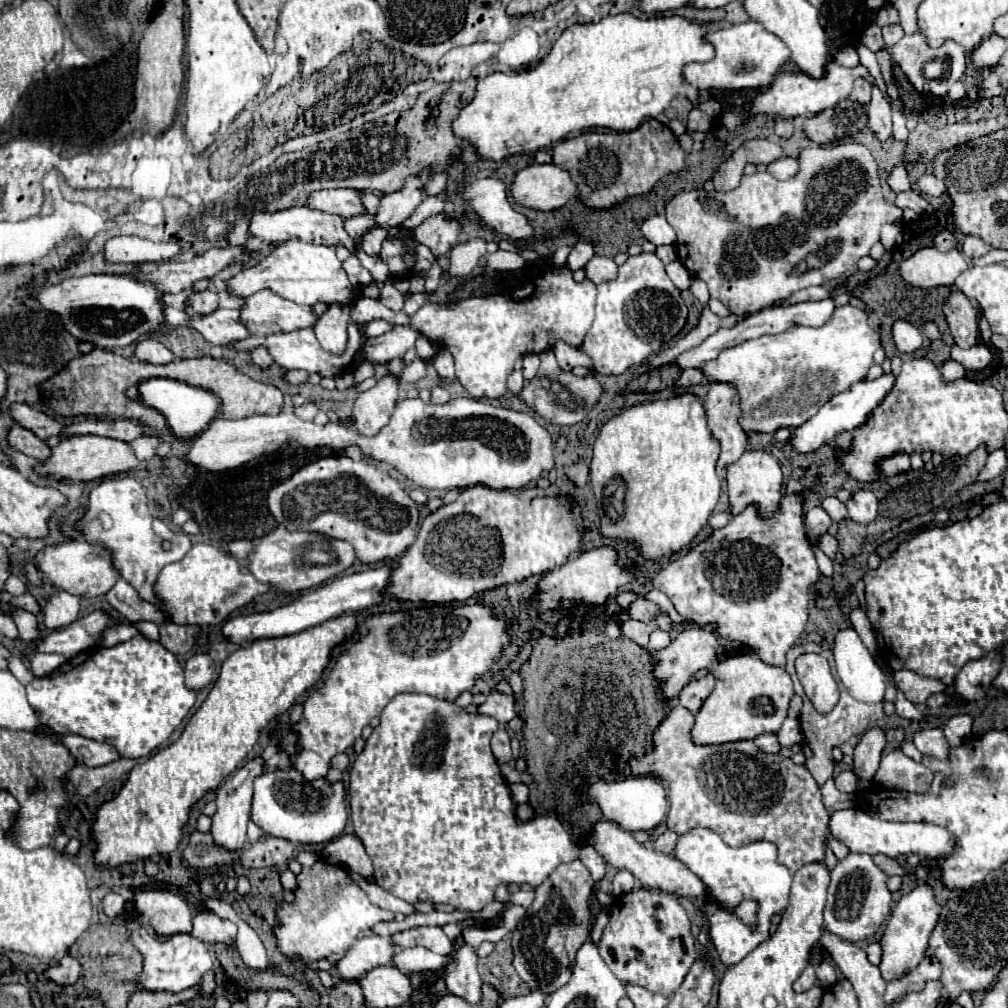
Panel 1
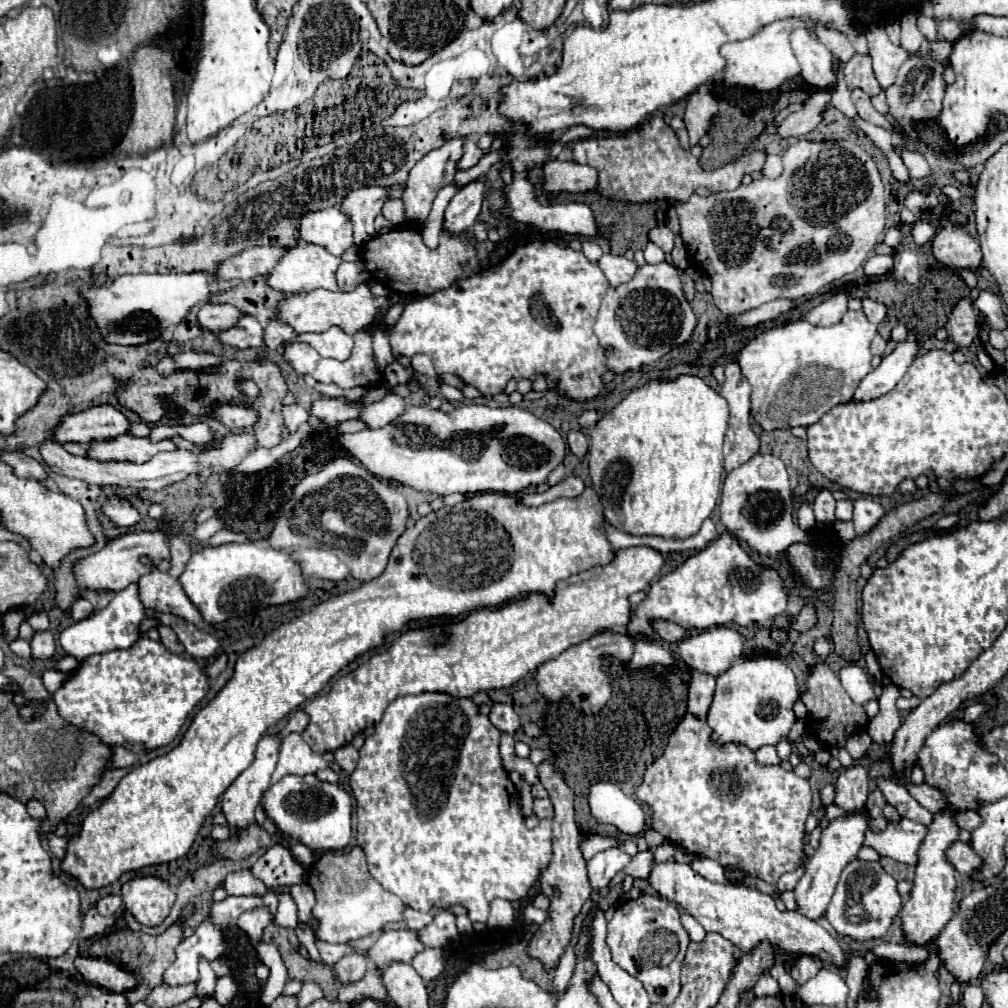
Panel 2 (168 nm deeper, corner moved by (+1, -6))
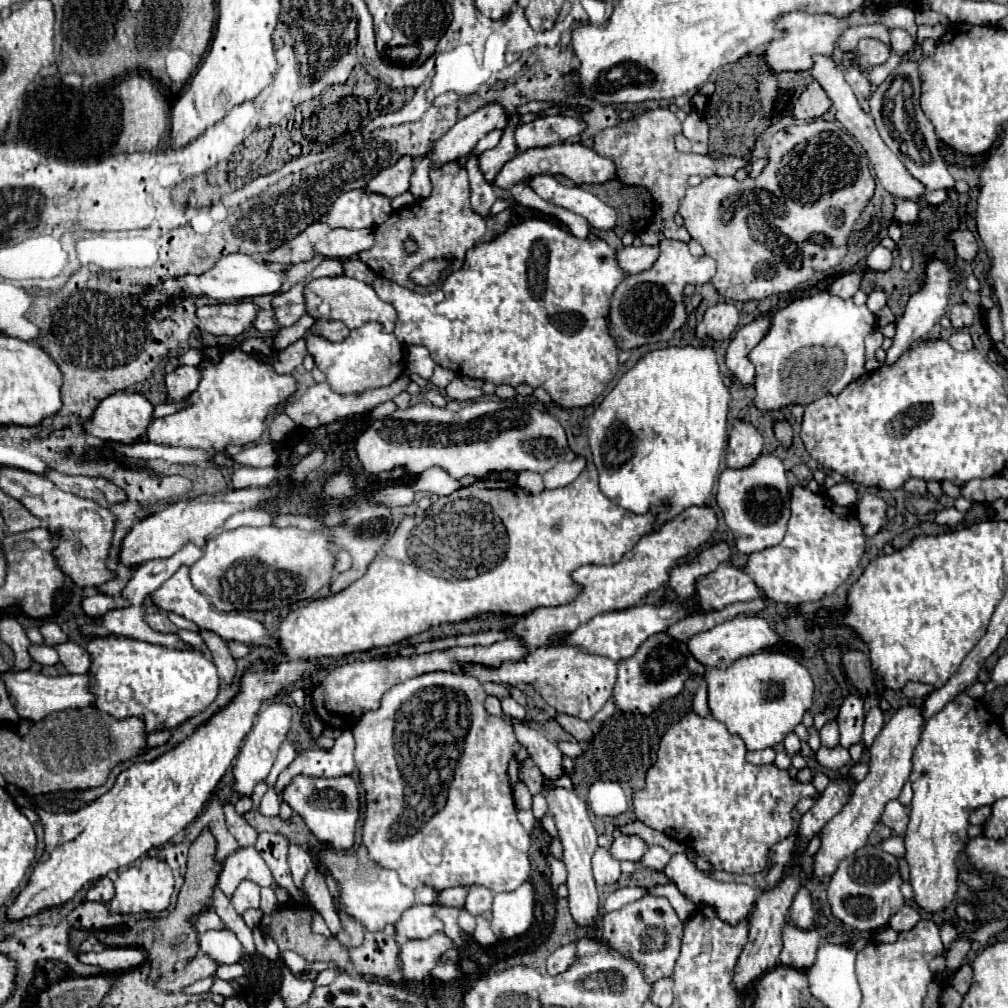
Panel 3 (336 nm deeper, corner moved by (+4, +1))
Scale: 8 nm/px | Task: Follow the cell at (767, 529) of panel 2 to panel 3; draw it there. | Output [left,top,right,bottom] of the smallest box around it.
[718,453,790,553]

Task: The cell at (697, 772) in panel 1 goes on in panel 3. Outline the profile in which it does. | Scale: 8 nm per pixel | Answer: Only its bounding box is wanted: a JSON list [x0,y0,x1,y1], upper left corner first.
[634,711,818,875]

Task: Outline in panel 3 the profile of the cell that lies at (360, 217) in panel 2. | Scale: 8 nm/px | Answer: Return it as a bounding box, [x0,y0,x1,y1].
[364,157,412,199]

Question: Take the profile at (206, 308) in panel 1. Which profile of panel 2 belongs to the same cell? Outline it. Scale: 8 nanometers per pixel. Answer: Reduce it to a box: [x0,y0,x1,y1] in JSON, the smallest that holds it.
[197,304,243,334]

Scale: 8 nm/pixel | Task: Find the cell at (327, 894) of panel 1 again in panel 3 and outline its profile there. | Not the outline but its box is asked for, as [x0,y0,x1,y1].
[318,845,414,931]

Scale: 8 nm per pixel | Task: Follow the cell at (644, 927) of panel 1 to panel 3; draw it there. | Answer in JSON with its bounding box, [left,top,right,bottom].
[602,895,684,983]

